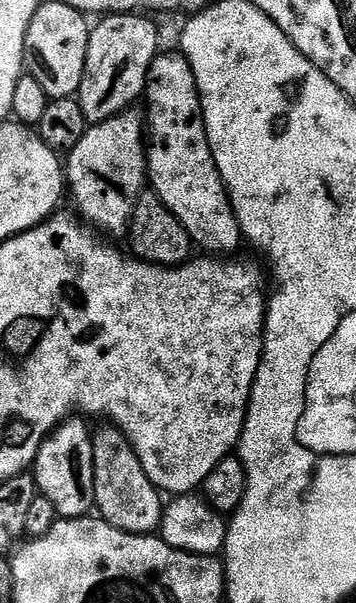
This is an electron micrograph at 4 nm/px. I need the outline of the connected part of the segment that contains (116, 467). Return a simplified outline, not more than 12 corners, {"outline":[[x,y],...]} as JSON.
{"outline":[[112,425],[92,436],[91,501],[133,535],[158,530],[162,494]]}

